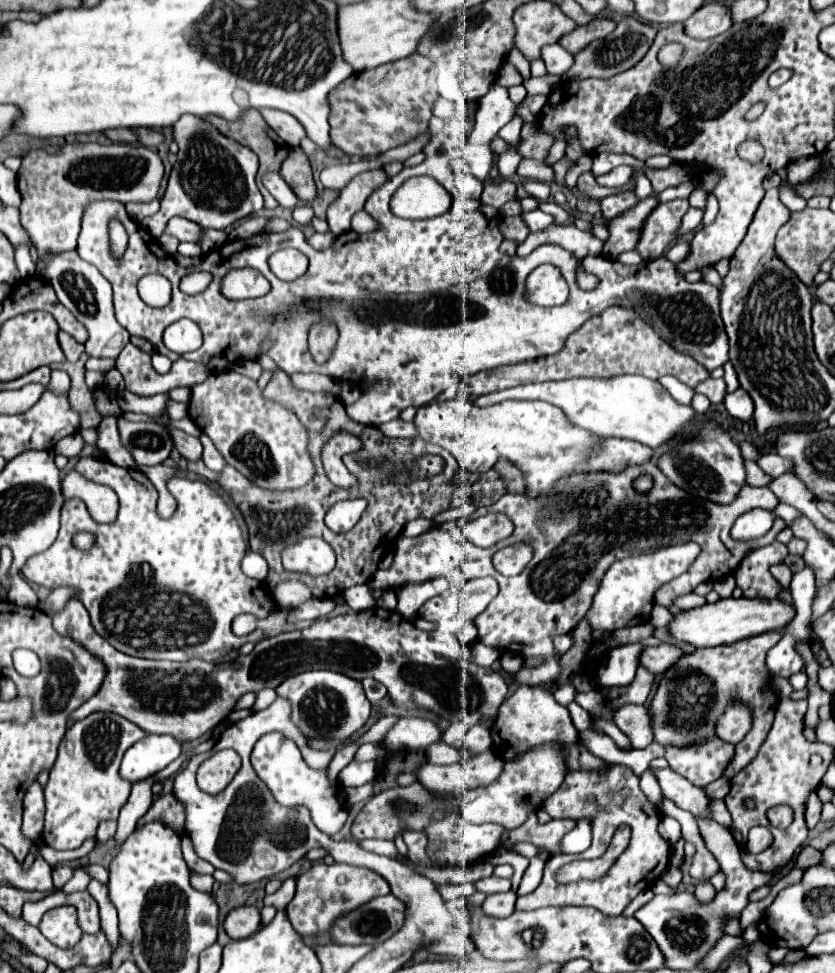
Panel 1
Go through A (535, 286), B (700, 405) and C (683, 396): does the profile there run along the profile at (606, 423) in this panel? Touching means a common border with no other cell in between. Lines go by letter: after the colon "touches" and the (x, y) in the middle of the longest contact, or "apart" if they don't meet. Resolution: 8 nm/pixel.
A: apart
B: touches (693, 411)
C: touches (671, 395)

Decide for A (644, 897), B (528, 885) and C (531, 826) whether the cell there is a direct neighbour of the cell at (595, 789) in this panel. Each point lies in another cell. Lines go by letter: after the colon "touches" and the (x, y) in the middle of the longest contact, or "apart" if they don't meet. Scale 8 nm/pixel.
A: touches (633, 898)
B: touches (538, 885)
C: touches (565, 817)

